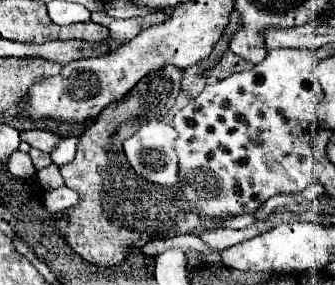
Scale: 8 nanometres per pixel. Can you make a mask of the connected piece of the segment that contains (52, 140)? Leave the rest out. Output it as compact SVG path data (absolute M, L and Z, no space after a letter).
M25 130L21 134L21 140L31 144L33 148L37 150L43 150L43 152L49 152L49 150L55 150L55 146L63 140L57 132L53 134L51 130Z

